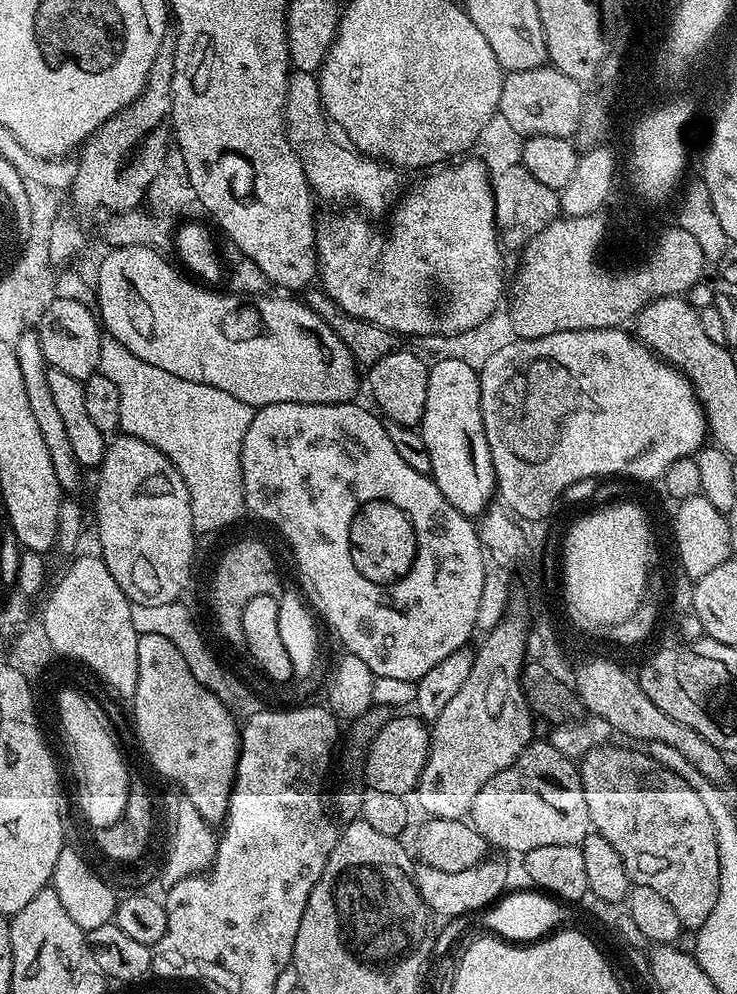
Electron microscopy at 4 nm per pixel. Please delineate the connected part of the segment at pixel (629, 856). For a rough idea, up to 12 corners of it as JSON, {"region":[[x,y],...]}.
{"region":[[616,742],[578,767],[629,881],[698,930],[718,902],[714,818]]}

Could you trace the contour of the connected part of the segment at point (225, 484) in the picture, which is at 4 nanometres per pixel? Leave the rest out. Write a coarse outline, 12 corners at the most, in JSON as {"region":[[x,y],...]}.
{"region":[[130,354],[99,371],[119,431],[162,450],[192,526],[245,515],[240,451],[253,408]]}

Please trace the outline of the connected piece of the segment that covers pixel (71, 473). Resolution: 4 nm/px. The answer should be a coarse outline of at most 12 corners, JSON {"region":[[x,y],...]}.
{"region":[[35,331],[14,340],[34,423],[61,493],[76,494],[85,469],[46,383]]}

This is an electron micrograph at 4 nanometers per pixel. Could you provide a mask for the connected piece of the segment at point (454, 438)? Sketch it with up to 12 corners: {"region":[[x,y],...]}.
{"region":[[428,369],[418,431],[432,480],[469,518],[496,492],[480,374]]}

